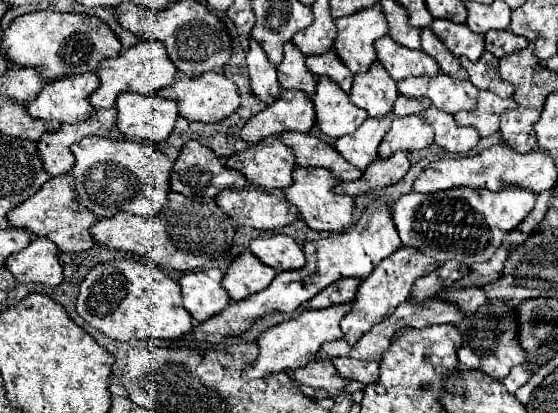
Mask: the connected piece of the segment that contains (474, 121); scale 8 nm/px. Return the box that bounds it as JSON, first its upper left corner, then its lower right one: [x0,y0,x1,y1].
[455,91,517,137]

